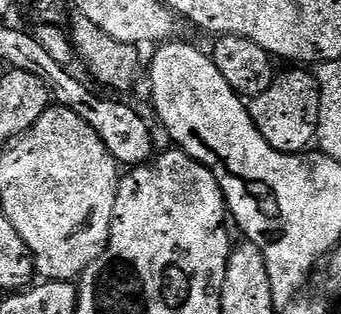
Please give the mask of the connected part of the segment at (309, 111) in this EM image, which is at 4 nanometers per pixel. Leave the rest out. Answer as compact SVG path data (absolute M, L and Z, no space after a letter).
M305 68L280 73L273 84L248 105L248 112L265 142L279 153L298 155L306 151L313 142L317 122L320 118L320 86L312 71Z

